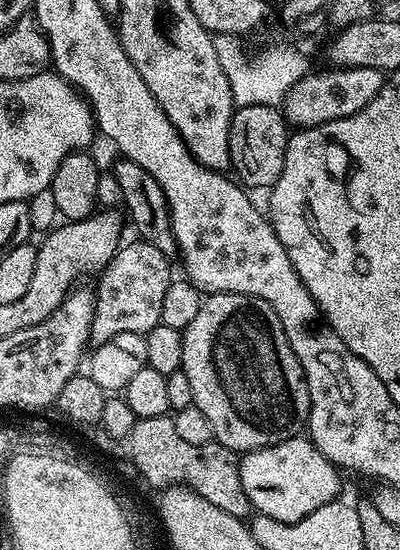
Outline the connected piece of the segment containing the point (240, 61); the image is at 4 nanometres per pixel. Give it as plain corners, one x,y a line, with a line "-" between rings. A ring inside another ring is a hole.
222,34
214,37
218,63
230,81
233,104
236,107
246,105
279,106
289,89
311,72
309,59
292,47
270,47
258,57
258,65
252,65
237,35

